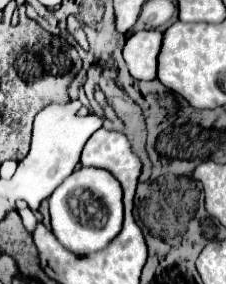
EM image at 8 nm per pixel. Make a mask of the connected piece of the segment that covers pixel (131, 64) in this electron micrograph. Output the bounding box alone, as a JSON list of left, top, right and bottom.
[123,31,163,81]

